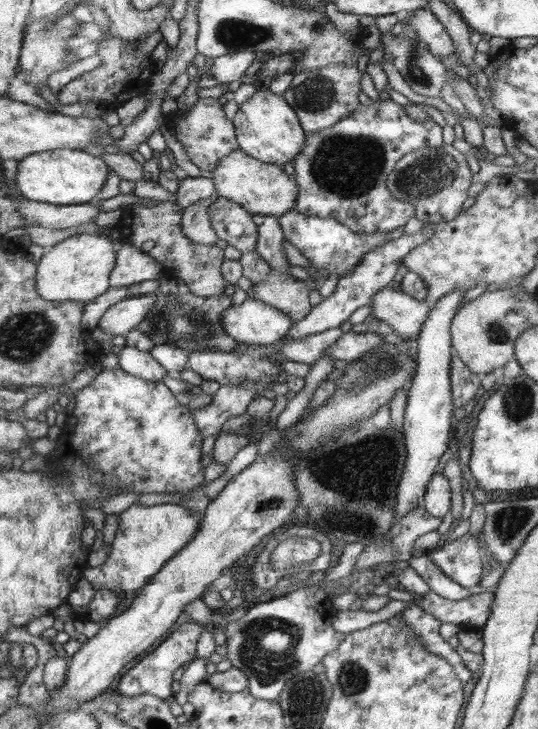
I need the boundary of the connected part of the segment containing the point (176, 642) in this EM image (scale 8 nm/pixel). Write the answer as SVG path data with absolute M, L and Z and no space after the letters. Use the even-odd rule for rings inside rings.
M184 621L177 625L176 632L172 632L172 635L168 636L168 639L164 640L156 651L138 662L136 668L129 669L124 676L120 677L115 686L119 694L124 697L151 694L161 700L172 698L172 674L174 674L174 670L178 670L180 666L186 666L196 658L196 642L198 642L202 630L205 629L200 623Z

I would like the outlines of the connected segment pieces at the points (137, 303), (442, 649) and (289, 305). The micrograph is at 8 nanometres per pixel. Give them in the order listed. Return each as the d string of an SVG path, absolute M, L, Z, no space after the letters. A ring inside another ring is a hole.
M148 294L119 301L102 314L96 326L114 336L126 335L132 329L136 329L142 319L148 315L156 299L157 294Z
M415 602L410 603L408 608L404 608L400 615L402 615L402 621L410 629L414 629L414 633L418 633L418 637L422 639L422 643L428 651L451 661L460 680L468 682L472 678L473 672L464 665L464 657L460 654L459 649L453 648L440 635L441 622L435 616L424 612L422 607Z
M271 272L263 282L254 283L250 297L278 308L296 324L311 314L310 291L308 284L303 280L289 274Z

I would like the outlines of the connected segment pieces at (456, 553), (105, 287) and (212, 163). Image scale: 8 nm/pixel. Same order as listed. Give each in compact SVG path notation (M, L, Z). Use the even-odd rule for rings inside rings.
M469 532L449 544L441 544L440 550L430 552L429 556L443 573L464 588L480 584L482 578L482 550L478 537Z
M78 234L66 238L56 247L45 250L38 262L39 296L56 303L67 303L70 300L91 303L111 289L109 274L115 268L116 256L113 242L105 235Z
M211 97L201 98L190 108L184 111L184 119L172 124L176 138L183 144L190 160L201 170L214 170L224 156L239 149L235 125L224 113L223 105Z

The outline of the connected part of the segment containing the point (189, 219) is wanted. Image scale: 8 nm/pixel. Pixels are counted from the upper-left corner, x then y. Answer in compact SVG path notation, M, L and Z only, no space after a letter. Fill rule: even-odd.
M214 191L210 198L195 202L184 208L184 232L188 232L189 240L196 240L196 244L214 245L219 243L216 231L212 228L208 206L218 198Z

